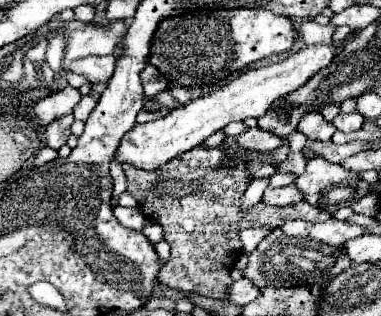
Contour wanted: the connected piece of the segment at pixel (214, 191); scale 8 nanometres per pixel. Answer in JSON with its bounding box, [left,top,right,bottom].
[122,146,332,298]

